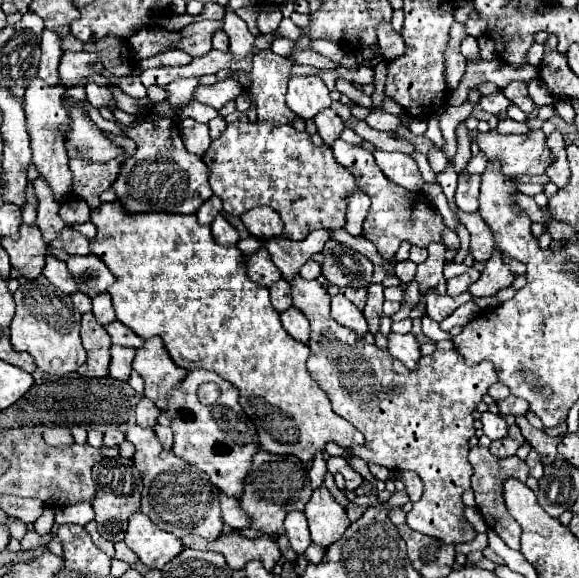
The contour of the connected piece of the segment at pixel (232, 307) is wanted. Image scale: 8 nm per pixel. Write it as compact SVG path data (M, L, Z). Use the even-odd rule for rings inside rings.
M107 202L101 204L97 210L91 212L91 222L97 228L97 236L91 242L91 252L97 254L99 258L103 258L103 262L107 262L107 268L115 274L117 284L113 284L109 288L109 294L113 298L113 308L117 314L117 320L121 320L125 326L129 326L135 334L139 334L141 338L149 338L149 336L161 336L163 344L167 348L167 352L171 354L173 362L183 368L183 370L195 370L195 368L205 368L205 370L213 370L217 372L221 378L225 378L227 382L231 382L237 390L239 390L239 404L245 410L247 416L251 416L251 422L257 428L259 434L259 448L263 452L269 454L281 454L281 456L297 456L305 466L311 464L311 460L315 458L315 454L323 452L325 446L329 442L335 442L341 448L351 448L353 444L363 444L363 434L357 432L351 424L347 424L343 418L339 418L333 410L331 410L331 402L327 398L327 394L319 388L319 384L313 380L313 376L309 374L305 362L309 358L309 346L303 342L293 340L283 328L281 328L281 320L279 320L279 312L275 312L275 308L269 302L269 290L265 286L255 284L245 270L245 258L241 254L241 250L237 246L221 246L213 240L211 236L211 228L209 226L201 226L197 224L195 216L181 216L181 214L157 214L157 212L149 212L149 214L127 214L123 212L121 204L115 202Z

